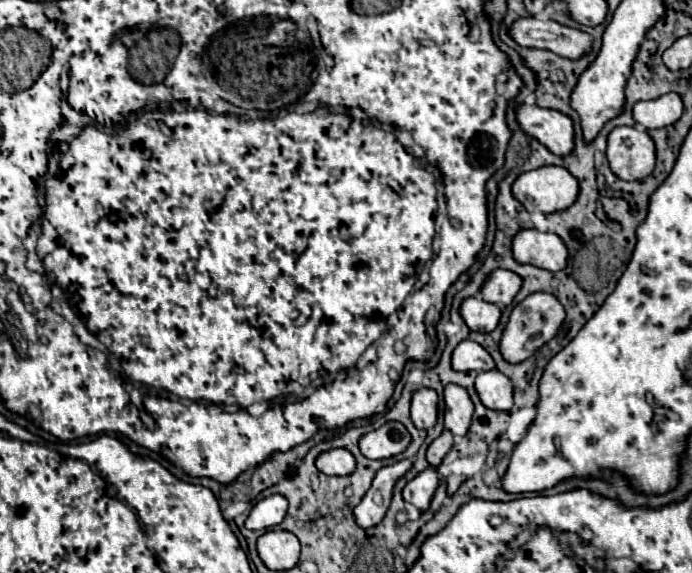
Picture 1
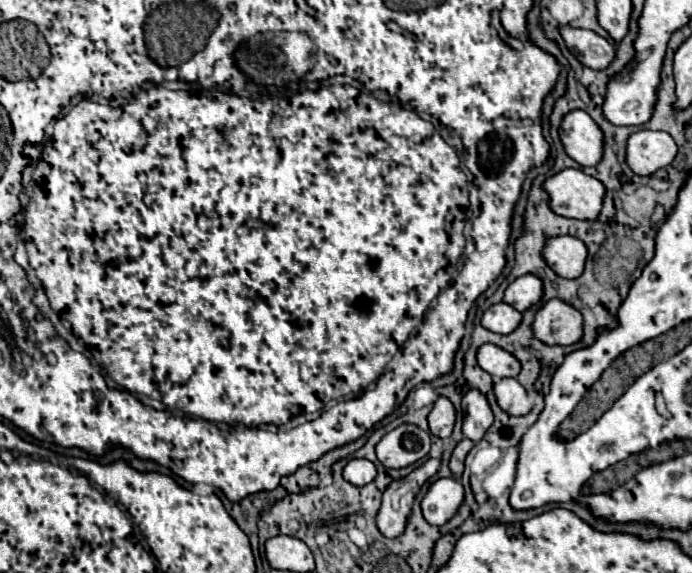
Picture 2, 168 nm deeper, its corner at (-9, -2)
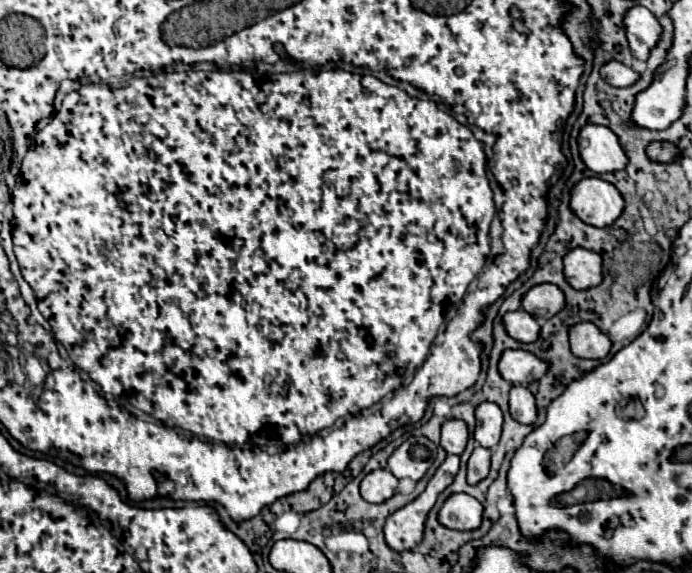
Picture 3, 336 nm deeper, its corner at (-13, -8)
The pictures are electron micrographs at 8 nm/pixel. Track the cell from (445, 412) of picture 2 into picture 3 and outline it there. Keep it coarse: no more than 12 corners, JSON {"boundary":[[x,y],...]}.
{"boundary":[[464,420],[442,424],[440,446],[448,454],[460,456],[468,444]]}

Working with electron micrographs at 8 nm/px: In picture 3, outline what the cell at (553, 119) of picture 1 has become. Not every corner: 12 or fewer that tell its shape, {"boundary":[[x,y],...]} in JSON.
{"boundary":[[606,126],[582,128],[578,148],[598,174],[624,170],[628,158]]}

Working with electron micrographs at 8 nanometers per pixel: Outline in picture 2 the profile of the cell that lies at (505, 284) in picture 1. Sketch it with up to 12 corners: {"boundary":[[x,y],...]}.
{"boundary":[[534,274],[516,278],[504,302],[518,312],[542,298],[542,280]]}

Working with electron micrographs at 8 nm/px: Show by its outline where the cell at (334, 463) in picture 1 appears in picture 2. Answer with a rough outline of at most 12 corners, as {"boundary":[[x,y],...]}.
{"boundary":[[350,460],[342,476],[364,486],[374,480],[376,466],[370,460]]}

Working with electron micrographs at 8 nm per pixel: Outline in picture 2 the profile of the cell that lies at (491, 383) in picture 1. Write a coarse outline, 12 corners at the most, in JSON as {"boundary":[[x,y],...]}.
{"boundary":[[494,378],[494,396],[510,416],[532,402],[516,378]]}

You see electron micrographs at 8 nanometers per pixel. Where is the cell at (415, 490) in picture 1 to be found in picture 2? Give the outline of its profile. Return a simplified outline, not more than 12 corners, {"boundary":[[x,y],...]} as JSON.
{"boundary":[[438,478],[422,500],[424,518],[442,526],[456,514],[464,488]]}

